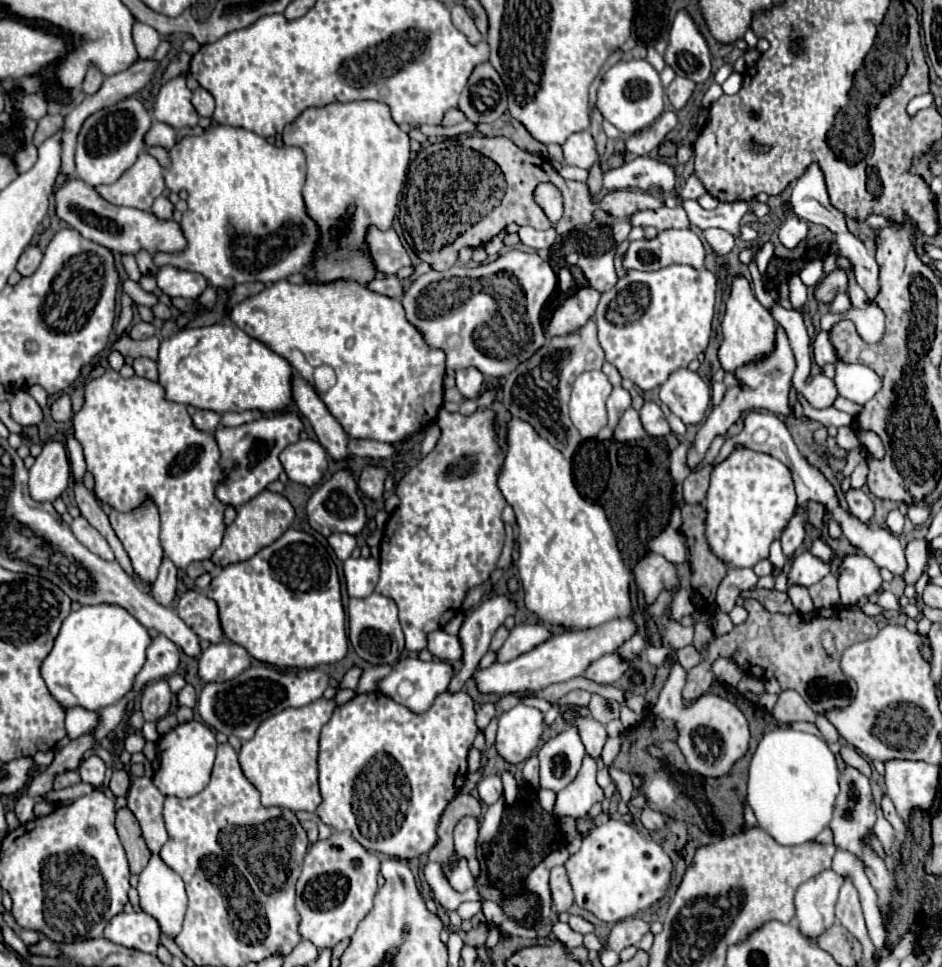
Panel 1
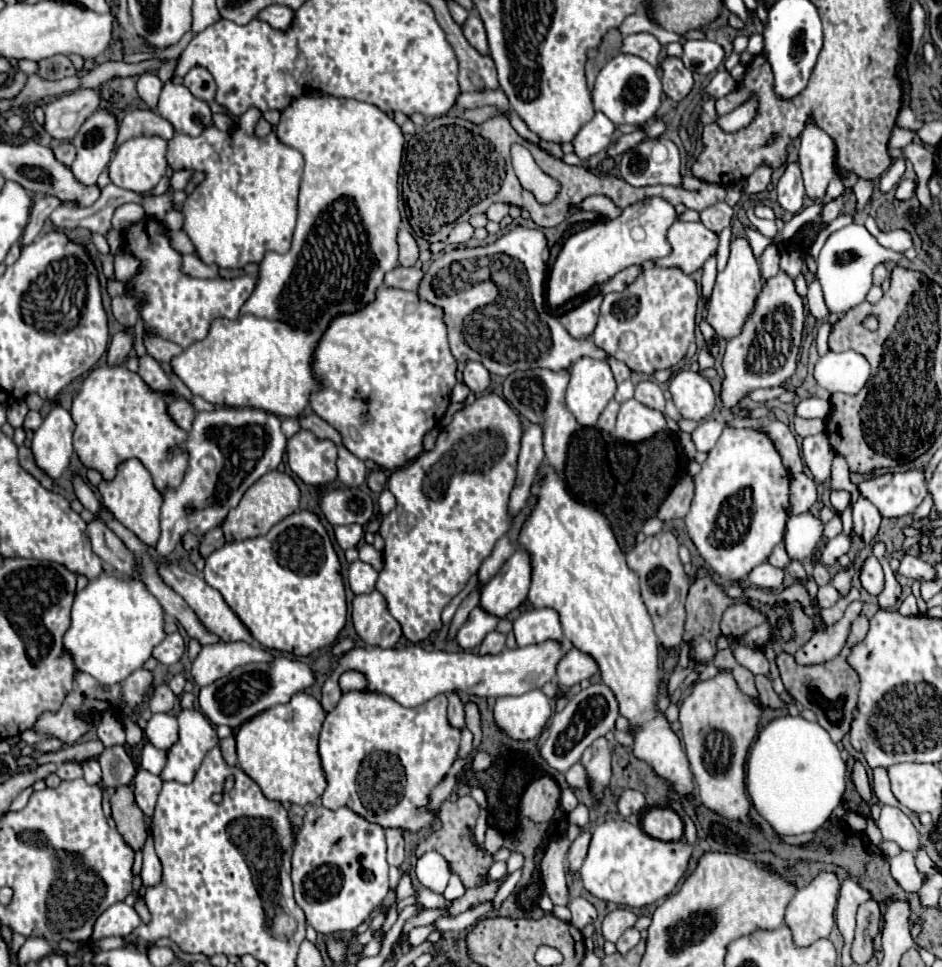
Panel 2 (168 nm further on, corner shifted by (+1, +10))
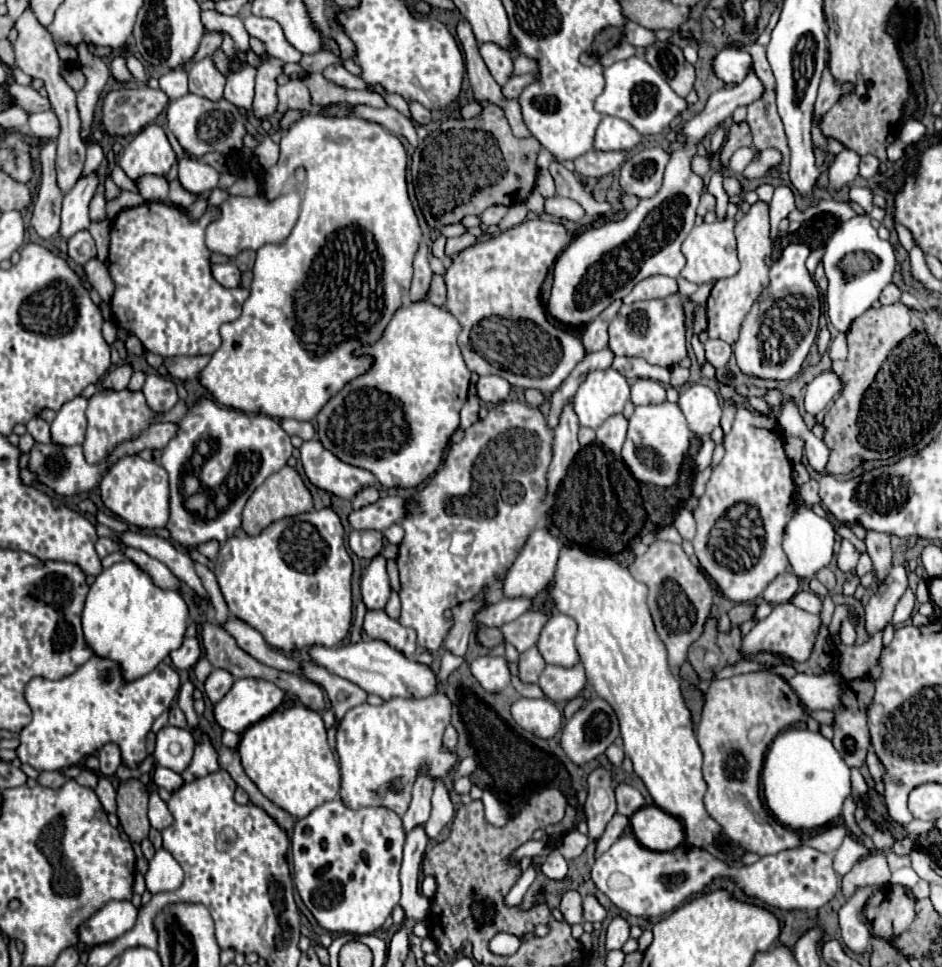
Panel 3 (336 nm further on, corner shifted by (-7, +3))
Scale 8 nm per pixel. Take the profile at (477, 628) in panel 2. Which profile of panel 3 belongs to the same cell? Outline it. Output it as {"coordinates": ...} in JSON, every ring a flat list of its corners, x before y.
{"coordinates":[[501,599,497,603,493,603,491,607,483,609,475,622,485,625,485,627,495,627,501,629,505,623,517,619,519,615,523,615,525,611,529,611,531,607,531,599]]}

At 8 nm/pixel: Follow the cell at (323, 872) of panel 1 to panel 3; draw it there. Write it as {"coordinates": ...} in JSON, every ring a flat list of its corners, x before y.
{"coordinates":[[333,799,299,819,291,839,293,879,315,921,331,933,365,935,381,929,399,903,403,843,401,817,385,807,349,809]]}

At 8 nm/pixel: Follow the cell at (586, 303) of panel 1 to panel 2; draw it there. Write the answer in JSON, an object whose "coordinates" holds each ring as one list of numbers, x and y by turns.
{"coordinates":[[597,294,589,300,585,300,579,308,567,312,561,316,563,326,567,328,567,332,573,338,589,338,597,326,597,318,599,318,599,306,601,306,603,294]]}

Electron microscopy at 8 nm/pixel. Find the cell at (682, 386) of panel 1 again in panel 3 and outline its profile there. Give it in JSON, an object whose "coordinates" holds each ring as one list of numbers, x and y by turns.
{"coordinates":[[691,385,679,397,679,407,687,425,697,435,709,435,721,419,721,403,717,393,707,385]]}

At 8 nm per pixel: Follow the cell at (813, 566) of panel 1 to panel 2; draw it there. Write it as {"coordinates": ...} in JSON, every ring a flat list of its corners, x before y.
{"coordinates":[[839,534,839,536,835,536,833,540,827,540,827,544,825,544,823,552,821,552,821,558,819,558,821,564,833,566,839,556,843,556,843,554,849,552,849,546,851,546,851,542,847,540,845,534]]}

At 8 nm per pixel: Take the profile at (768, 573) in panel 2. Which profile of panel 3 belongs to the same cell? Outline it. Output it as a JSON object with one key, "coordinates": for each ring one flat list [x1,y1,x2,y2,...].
{"coordinates":[[781,573,779,577,775,577,775,581,767,585,767,589,763,591,763,597,771,605,779,605,779,603,791,601,795,593,797,593,797,577,793,573]]}

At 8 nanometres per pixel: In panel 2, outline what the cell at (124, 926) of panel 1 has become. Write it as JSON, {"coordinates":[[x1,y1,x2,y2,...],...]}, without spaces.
{"coordinates":[[117,902,109,906,93,924,93,940,109,938,109,936,123,936,129,934,135,926,139,926,141,920,133,906,127,906,125,902]]}

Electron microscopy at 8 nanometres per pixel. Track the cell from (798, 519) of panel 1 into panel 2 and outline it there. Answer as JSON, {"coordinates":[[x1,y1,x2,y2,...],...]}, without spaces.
{"coordinates":[[803,472,795,474,791,478,789,496,791,496,791,512,793,514,807,512,815,504,815,500,817,500,817,488,815,488,813,478,805,476]]}

